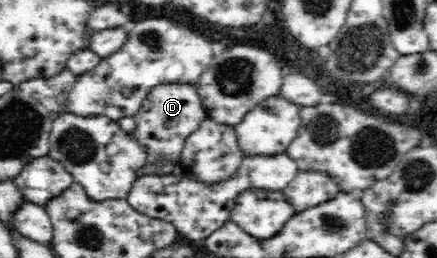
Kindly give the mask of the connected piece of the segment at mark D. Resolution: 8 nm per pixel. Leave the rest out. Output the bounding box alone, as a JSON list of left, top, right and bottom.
[128,82,207,174]

